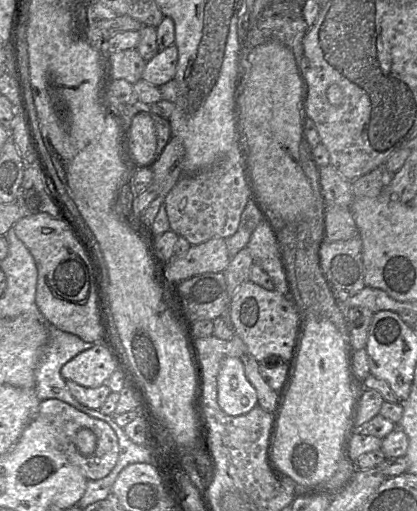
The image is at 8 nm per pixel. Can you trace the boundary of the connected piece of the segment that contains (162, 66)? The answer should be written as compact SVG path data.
M175 44L159 51L146 66L142 79L159 87L174 79L178 62L178 49Z

